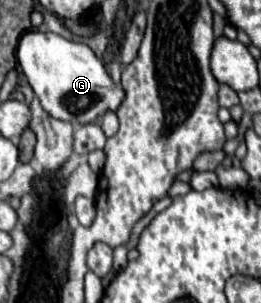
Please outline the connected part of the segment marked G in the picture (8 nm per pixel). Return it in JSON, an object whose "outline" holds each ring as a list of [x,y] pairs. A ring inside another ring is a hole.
{"outline":[[[30,30],[18,42],[18,64],[24,70],[42,108],[58,120],[72,124],[98,122],[108,110],[116,112],[124,102],[124,88],[112,80],[104,62],[88,44],[66,40],[52,32]]]}

